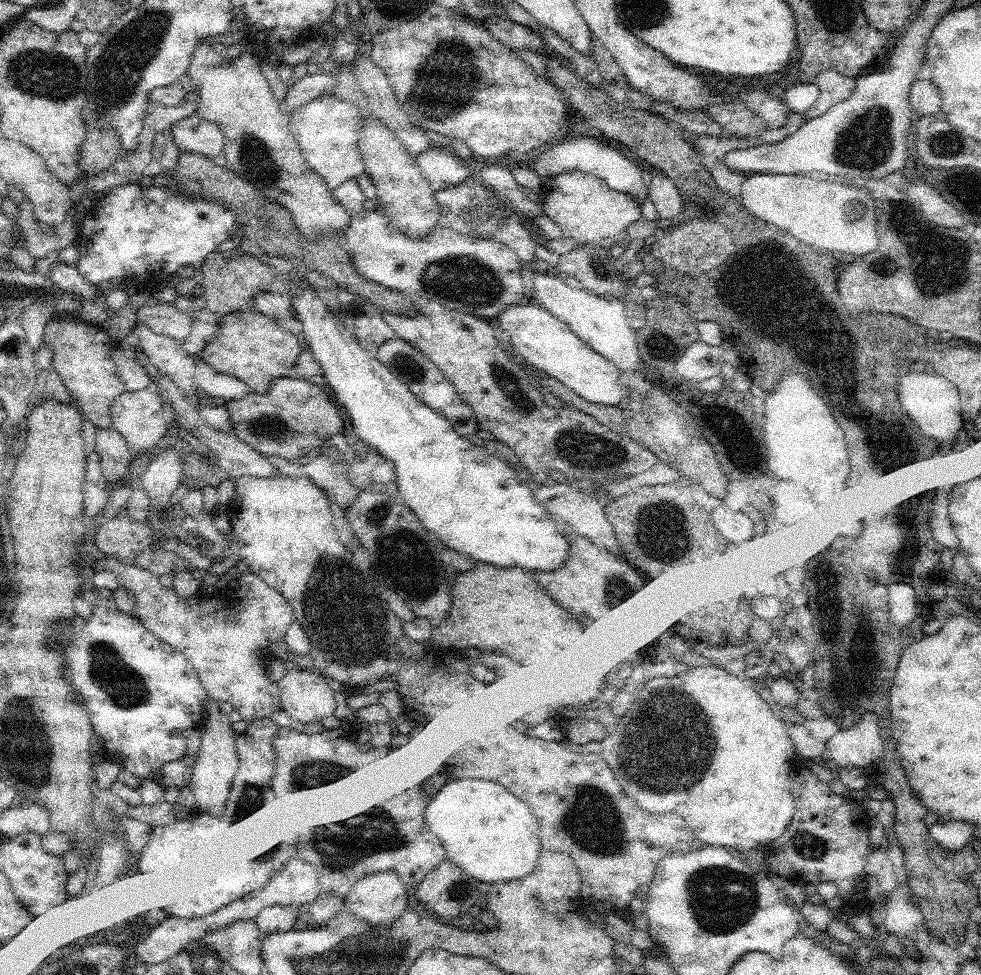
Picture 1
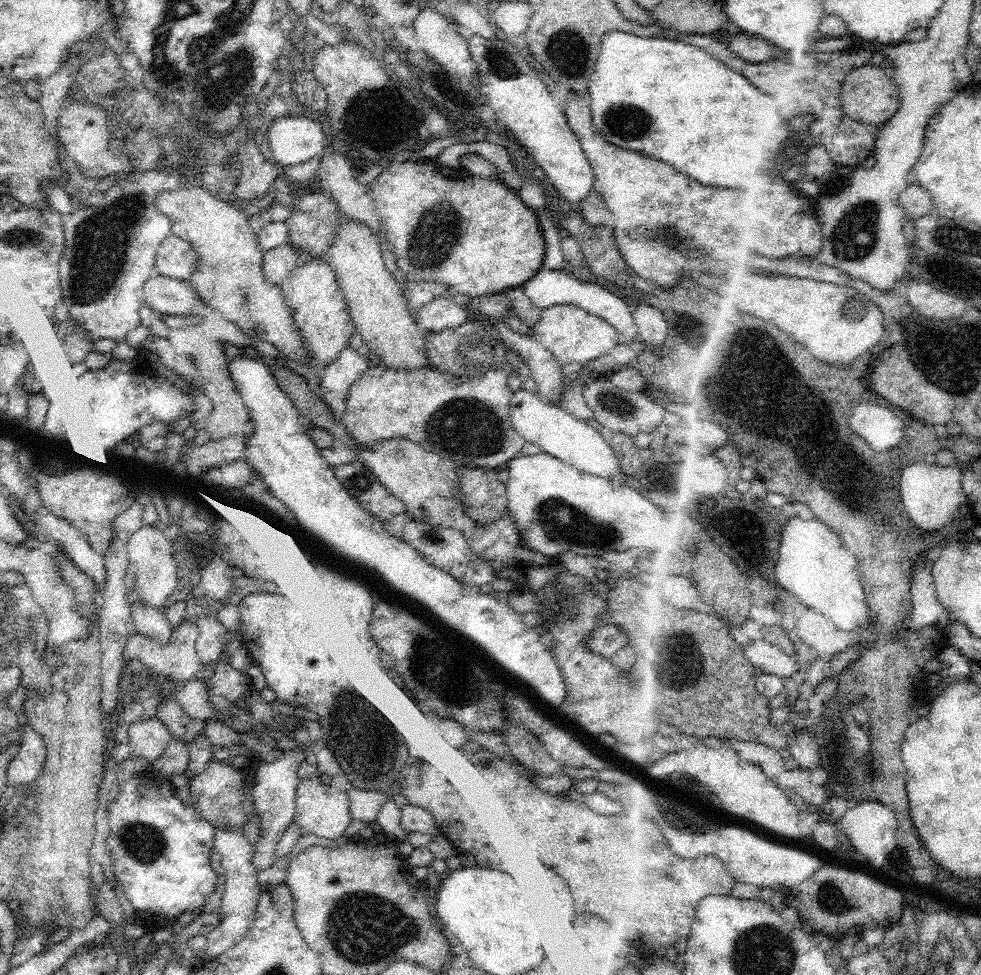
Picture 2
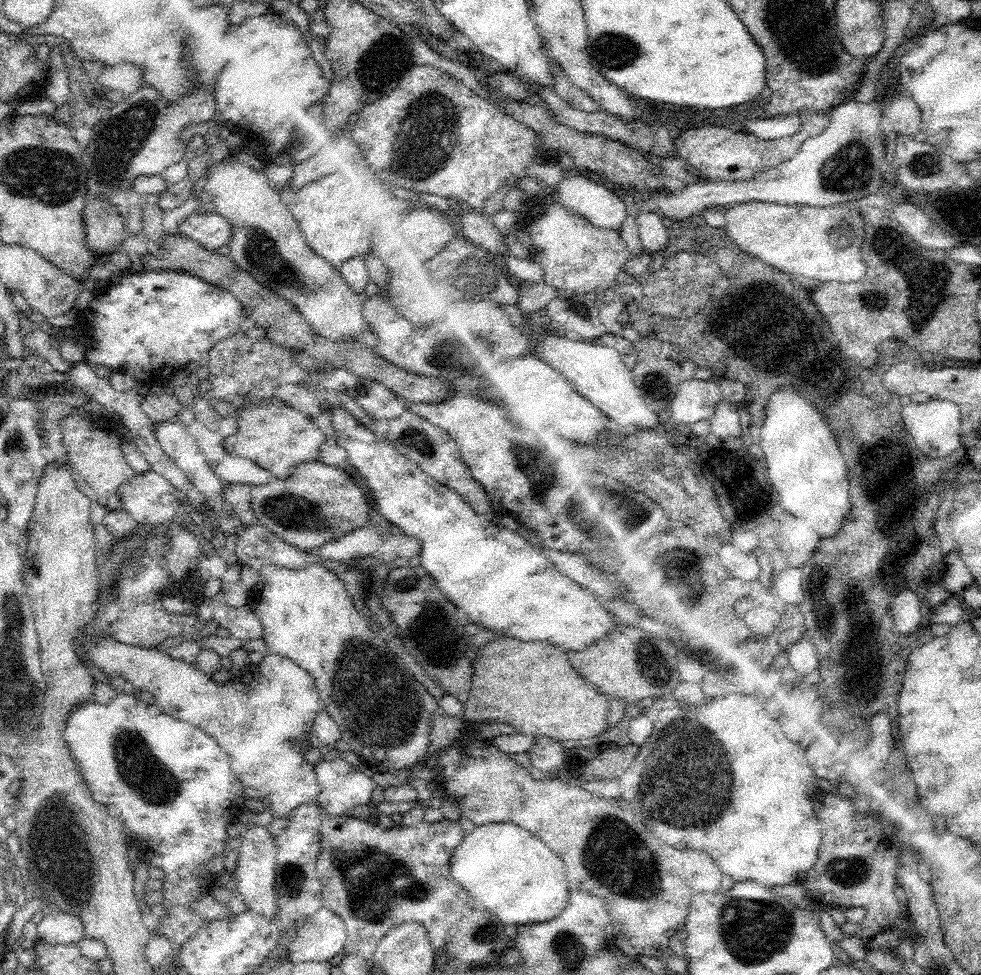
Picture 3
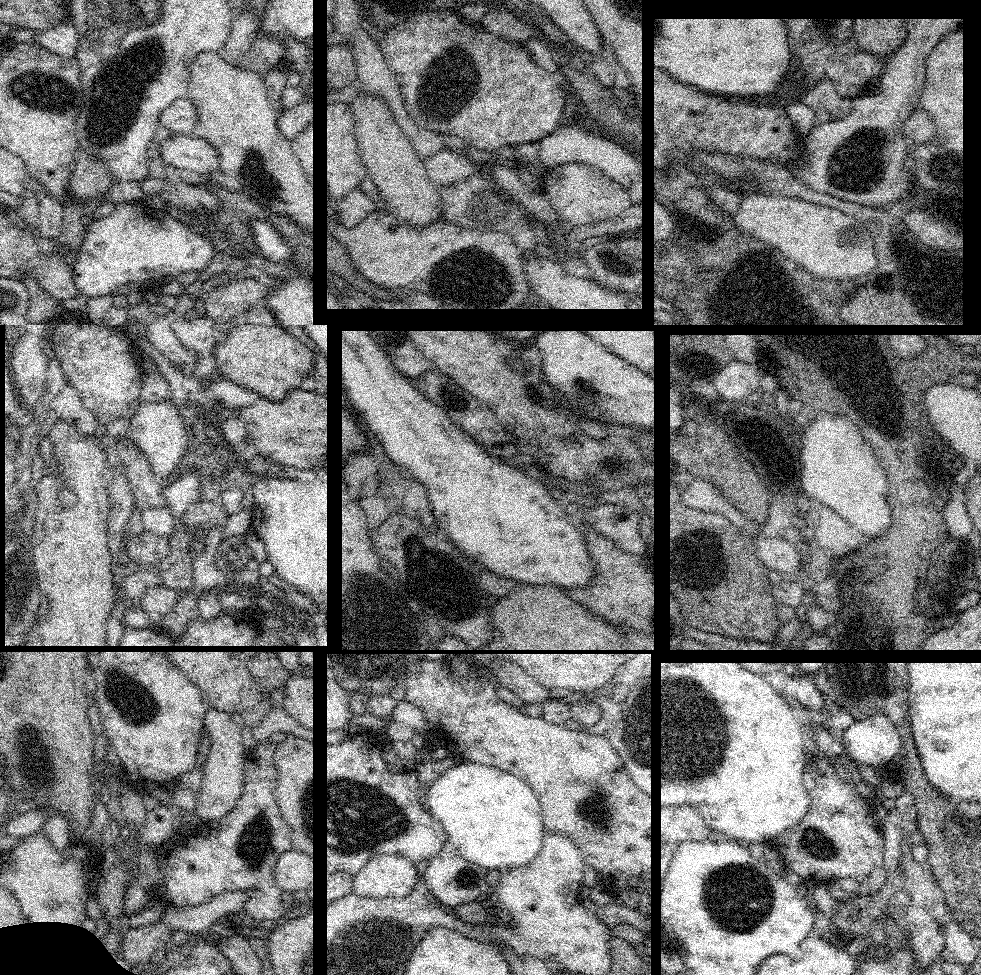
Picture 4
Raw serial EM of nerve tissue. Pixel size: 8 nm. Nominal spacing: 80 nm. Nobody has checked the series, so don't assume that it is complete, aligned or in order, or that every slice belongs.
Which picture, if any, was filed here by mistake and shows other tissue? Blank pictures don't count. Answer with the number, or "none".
none

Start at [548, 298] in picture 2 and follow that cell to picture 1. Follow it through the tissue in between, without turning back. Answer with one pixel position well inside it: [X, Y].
[587, 155]

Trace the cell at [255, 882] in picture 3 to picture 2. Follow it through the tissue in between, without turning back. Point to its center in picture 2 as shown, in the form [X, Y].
[240, 897]

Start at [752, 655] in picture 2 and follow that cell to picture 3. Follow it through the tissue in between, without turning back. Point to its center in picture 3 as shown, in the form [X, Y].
[744, 566]

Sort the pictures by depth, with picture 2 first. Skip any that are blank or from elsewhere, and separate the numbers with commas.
2, 4, 1, 3

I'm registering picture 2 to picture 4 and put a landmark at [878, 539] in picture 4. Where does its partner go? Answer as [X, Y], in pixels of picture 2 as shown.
[854, 628]

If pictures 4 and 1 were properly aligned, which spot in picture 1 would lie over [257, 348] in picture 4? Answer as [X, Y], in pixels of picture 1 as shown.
[234, 338]

